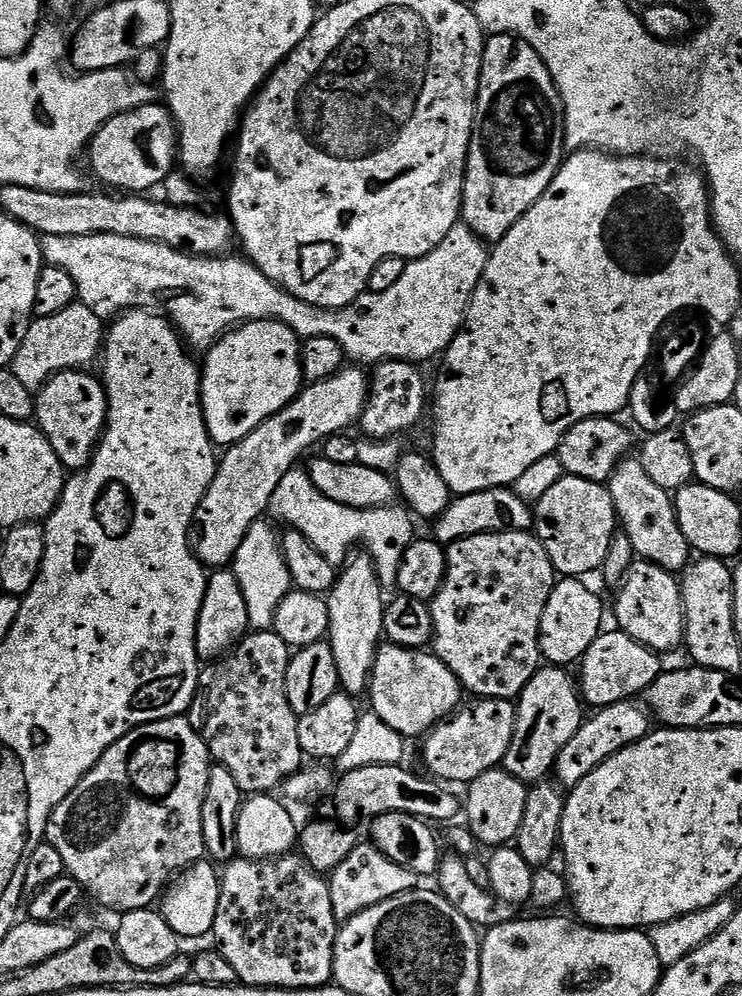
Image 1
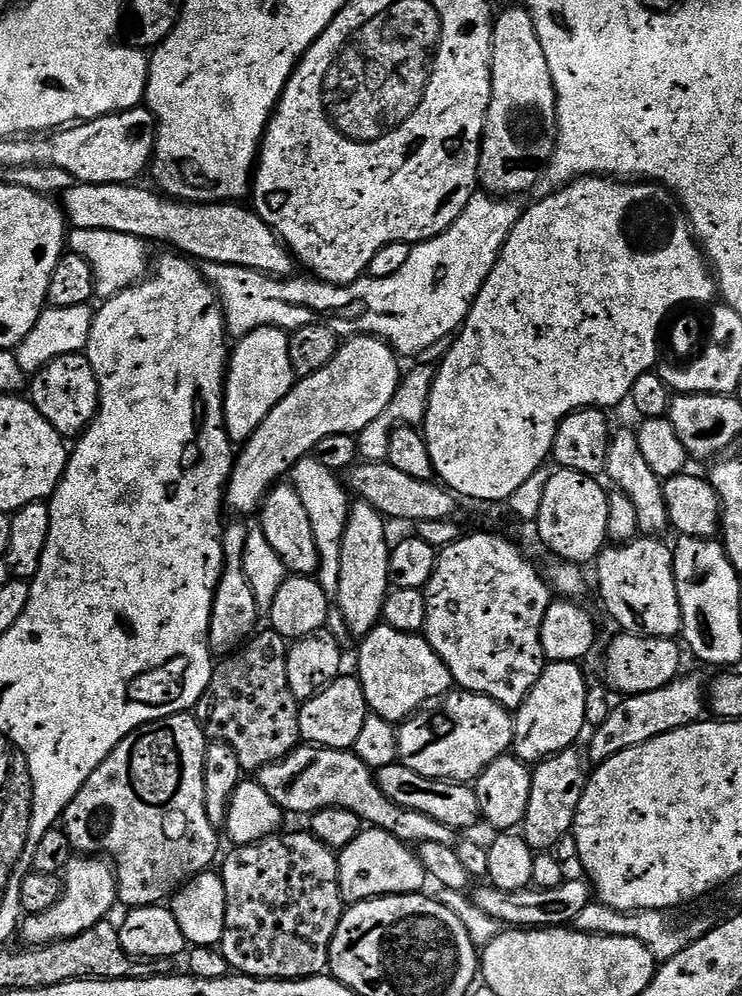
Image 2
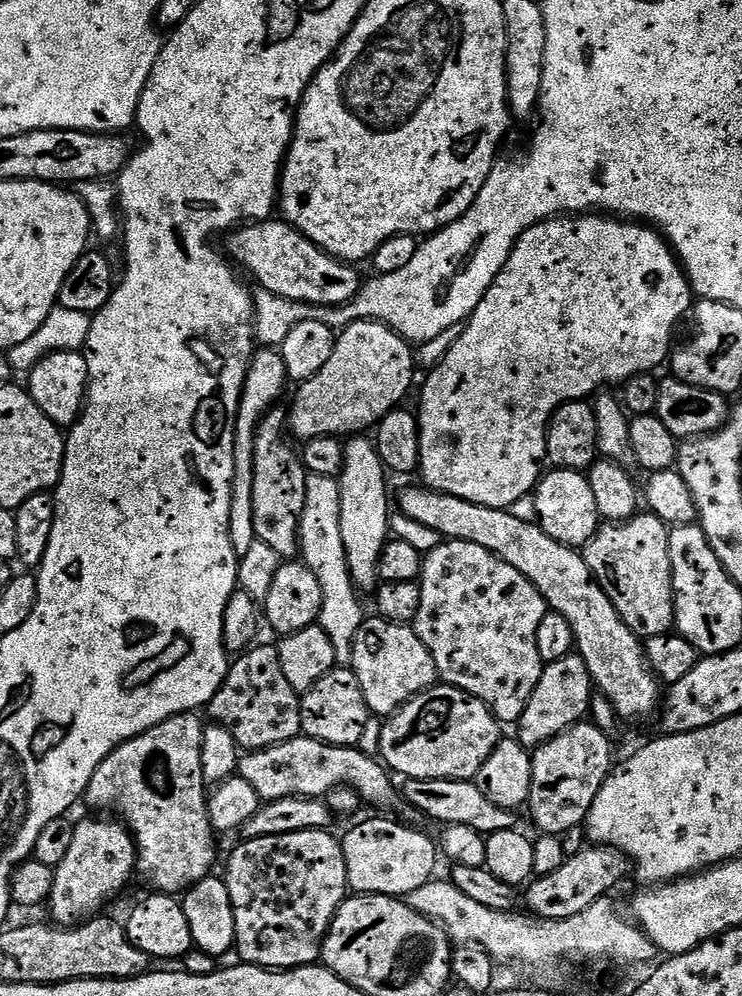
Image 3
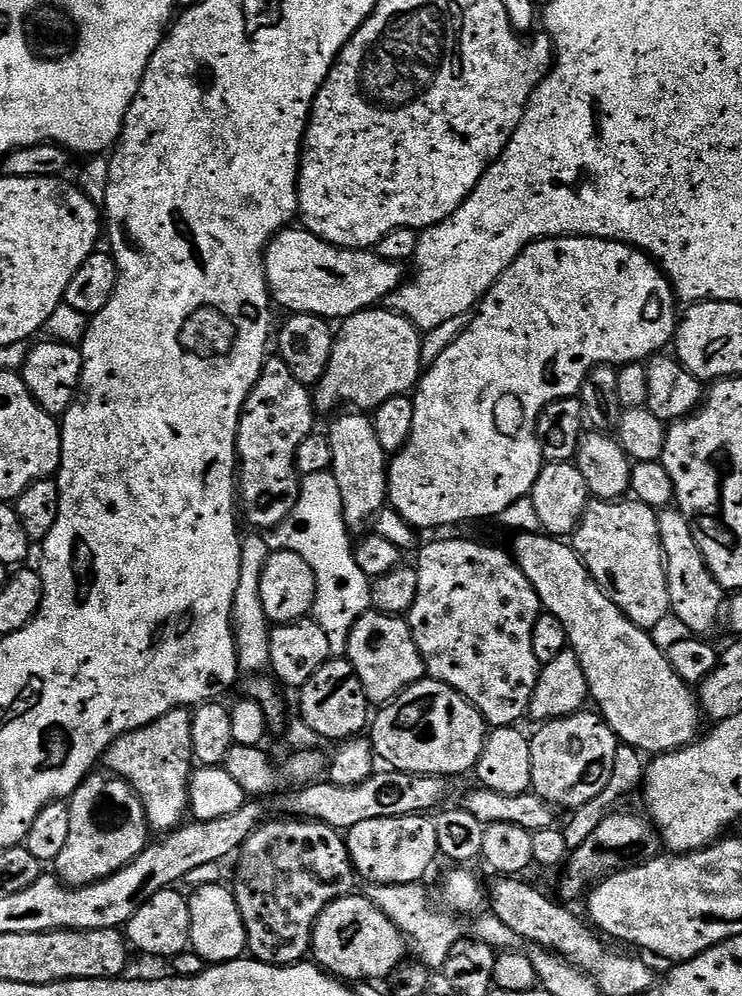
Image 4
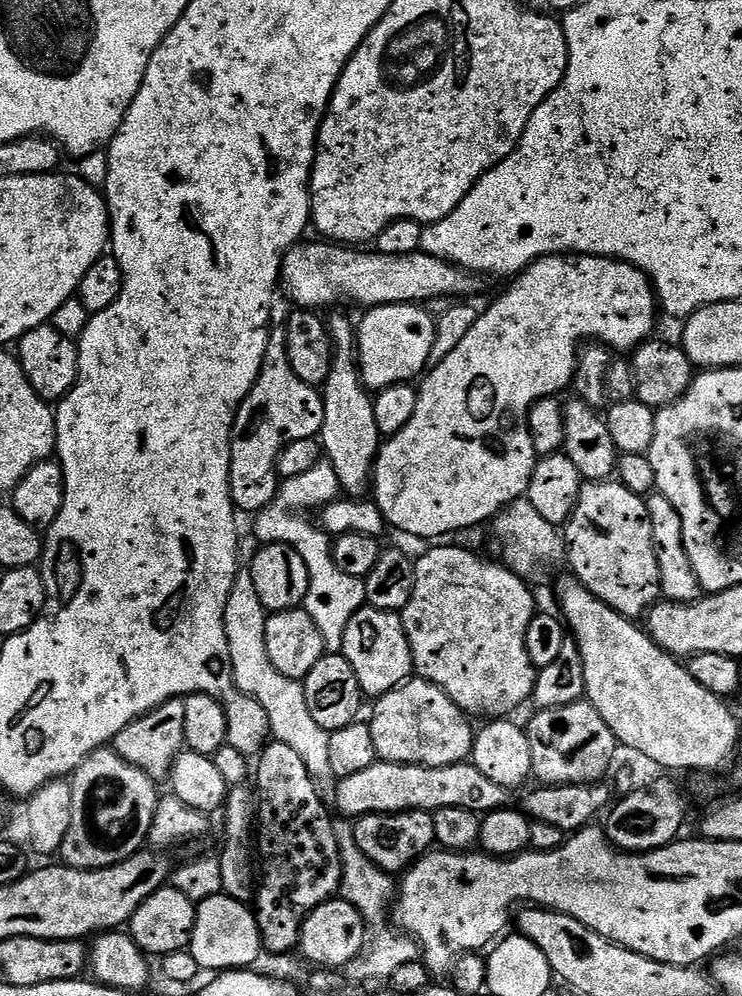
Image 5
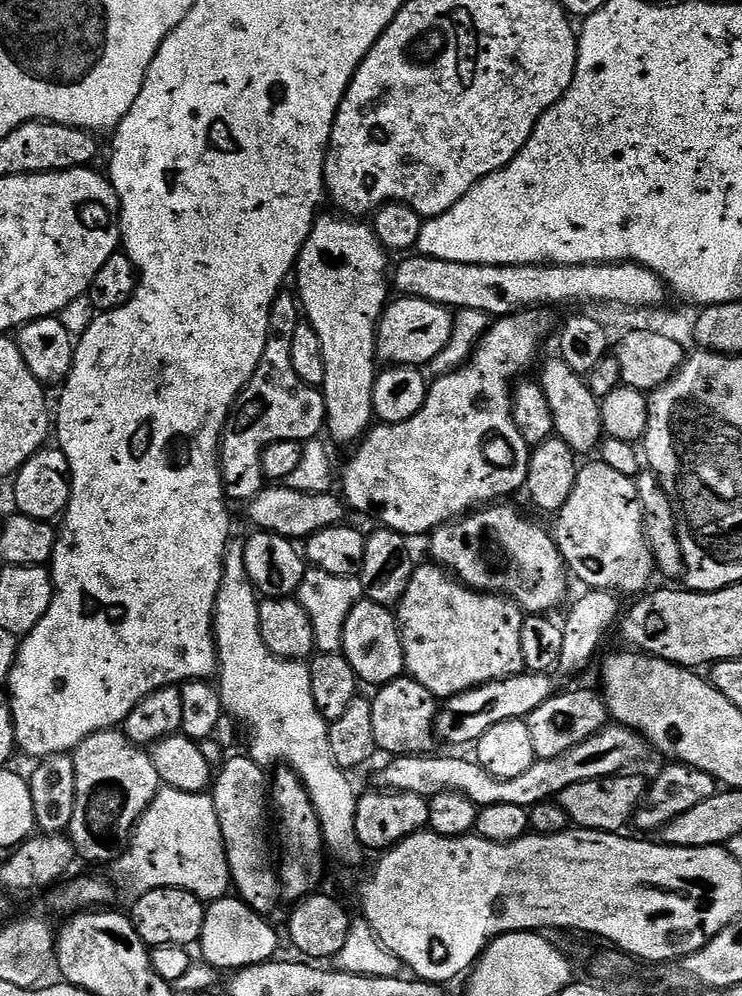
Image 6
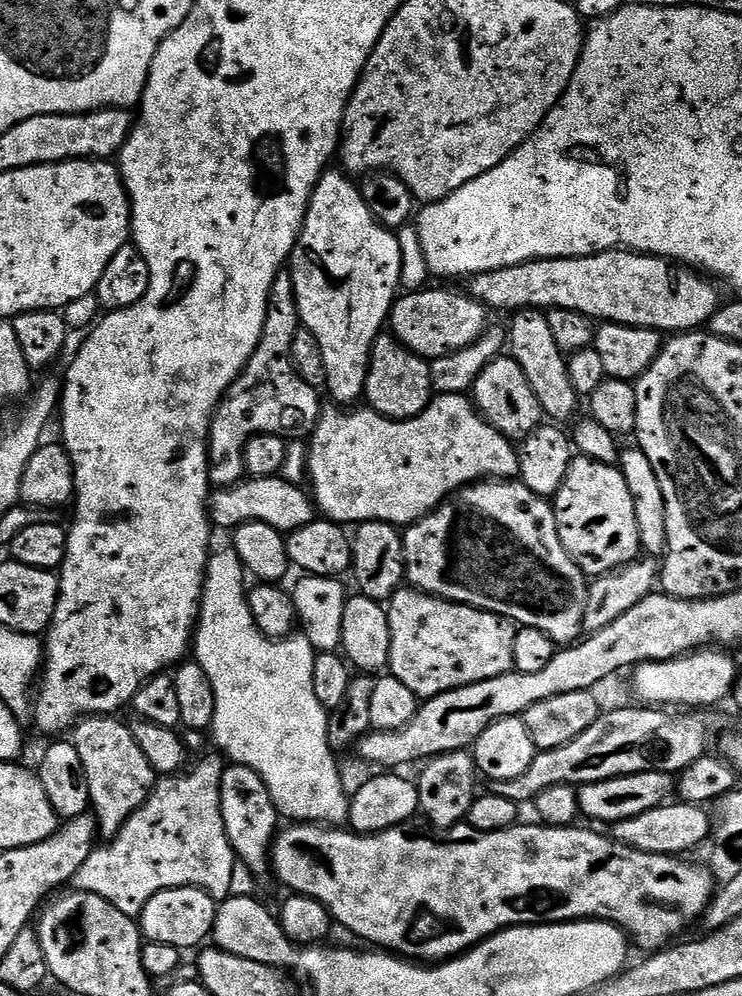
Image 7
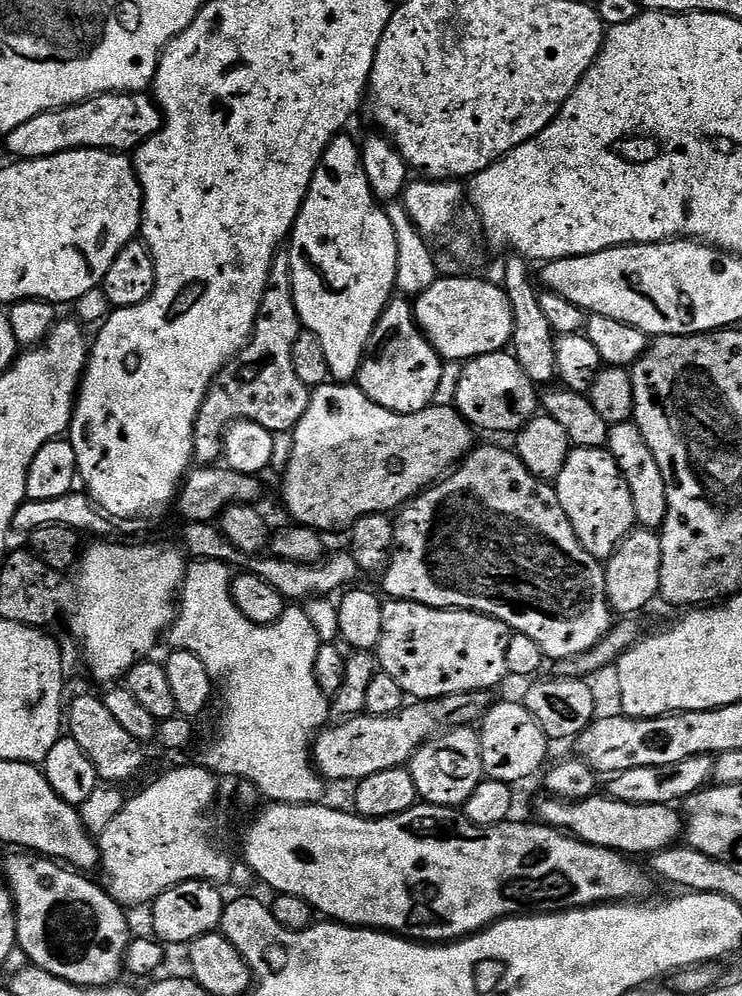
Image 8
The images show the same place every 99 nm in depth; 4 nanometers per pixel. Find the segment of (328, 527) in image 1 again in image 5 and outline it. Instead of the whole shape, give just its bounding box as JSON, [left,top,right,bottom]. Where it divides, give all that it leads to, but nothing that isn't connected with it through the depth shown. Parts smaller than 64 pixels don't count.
[251,458,366,654]

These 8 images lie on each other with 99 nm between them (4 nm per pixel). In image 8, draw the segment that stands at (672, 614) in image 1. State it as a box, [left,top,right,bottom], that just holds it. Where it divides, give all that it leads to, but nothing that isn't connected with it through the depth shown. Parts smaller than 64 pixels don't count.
[554,447,637,561]

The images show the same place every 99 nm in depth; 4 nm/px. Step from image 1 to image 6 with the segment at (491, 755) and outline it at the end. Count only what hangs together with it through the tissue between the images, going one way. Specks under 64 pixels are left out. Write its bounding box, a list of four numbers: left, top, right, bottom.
[371,678,438,757]

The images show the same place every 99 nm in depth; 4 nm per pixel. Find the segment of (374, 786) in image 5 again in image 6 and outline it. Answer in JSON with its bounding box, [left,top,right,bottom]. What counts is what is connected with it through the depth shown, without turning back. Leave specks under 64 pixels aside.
[375,722,650,809]

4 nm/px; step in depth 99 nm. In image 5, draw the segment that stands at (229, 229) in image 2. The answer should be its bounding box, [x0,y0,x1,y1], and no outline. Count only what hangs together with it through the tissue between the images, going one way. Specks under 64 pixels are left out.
[280,242,481,310]

